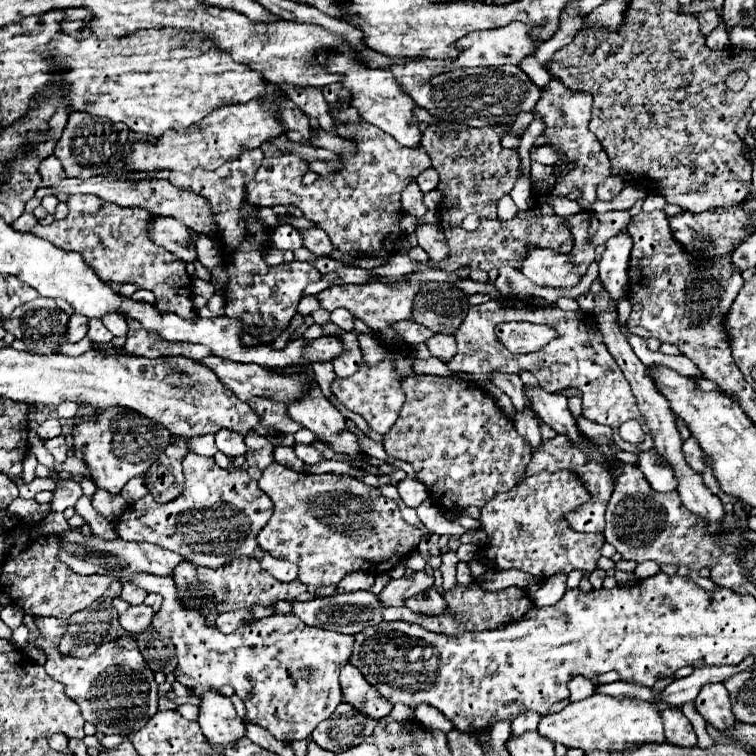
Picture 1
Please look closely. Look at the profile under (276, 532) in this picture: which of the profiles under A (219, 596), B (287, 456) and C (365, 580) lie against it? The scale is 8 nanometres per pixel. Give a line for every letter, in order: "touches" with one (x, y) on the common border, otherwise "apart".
A: touches (301, 582)
B: touches (288, 467)
C: touches (366, 571)

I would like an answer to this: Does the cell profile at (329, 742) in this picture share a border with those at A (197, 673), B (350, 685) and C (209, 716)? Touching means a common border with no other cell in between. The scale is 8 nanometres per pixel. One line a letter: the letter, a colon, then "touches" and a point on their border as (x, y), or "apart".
A: touches (324, 720)
B: touches (359, 711)
C: apart

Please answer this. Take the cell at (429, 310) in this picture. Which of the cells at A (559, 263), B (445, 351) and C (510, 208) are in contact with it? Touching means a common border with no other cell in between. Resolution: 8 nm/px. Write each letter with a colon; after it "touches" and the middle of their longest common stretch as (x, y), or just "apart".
A: apart
B: touches (444, 333)
C: apart

